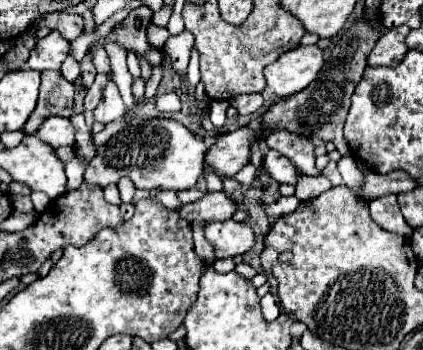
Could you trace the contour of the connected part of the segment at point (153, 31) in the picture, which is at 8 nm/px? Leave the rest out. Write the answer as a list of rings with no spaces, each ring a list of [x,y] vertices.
[[[149,23],[149,27],[147,27],[147,41],[149,41],[151,47],[161,49],[167,39],[169,39],[169,31],[165,27],[157,27],[155,23]]]

